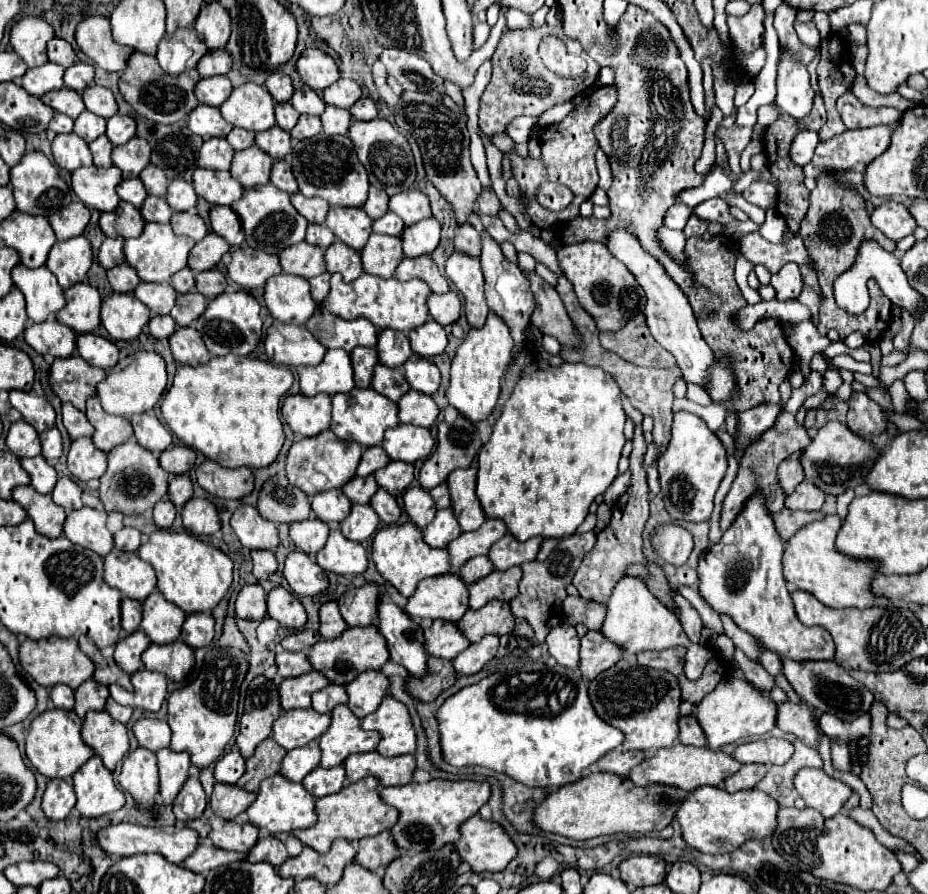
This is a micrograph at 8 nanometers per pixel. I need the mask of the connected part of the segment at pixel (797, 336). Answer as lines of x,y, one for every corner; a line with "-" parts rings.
812,322
787,323
785,326
788,327
787,341
801,358
800,369
805,382
812,371
809,365
813,355
825,350
832,341
827,336
821,336

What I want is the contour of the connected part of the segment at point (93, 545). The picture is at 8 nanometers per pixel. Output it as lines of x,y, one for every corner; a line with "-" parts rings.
81,507
67,515
63,533
71,543
87,547
105,557
113,549
113,535
105,527
105,519
107,515
103,511

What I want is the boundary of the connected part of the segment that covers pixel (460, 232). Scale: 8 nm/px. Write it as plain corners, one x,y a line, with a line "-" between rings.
461,223
455,227
455,249
479,257
479,239
479,233
469,223

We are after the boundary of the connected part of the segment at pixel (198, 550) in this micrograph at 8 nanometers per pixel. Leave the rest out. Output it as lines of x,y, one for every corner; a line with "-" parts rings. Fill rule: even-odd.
159,529
139,547
137,553
143,561
153,565
157,573
157,589
165,595
165,599
181,607
187,615
215,609
233,583
233,561
215,545
193,539
189,533

